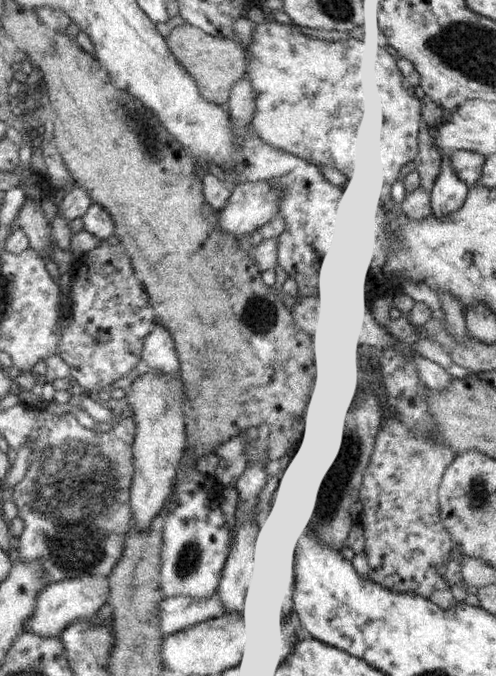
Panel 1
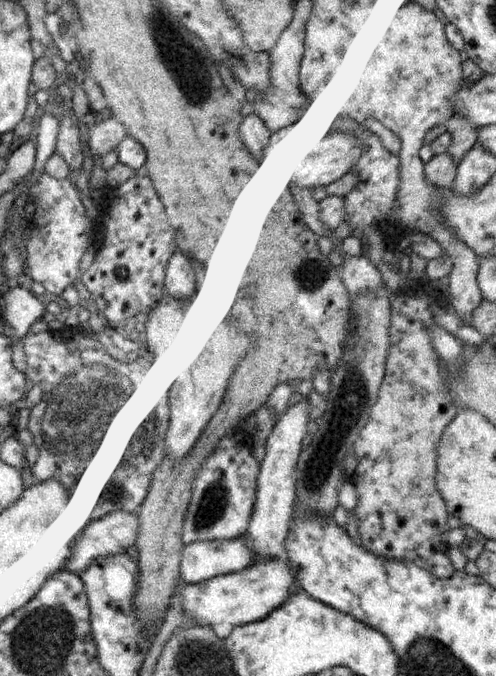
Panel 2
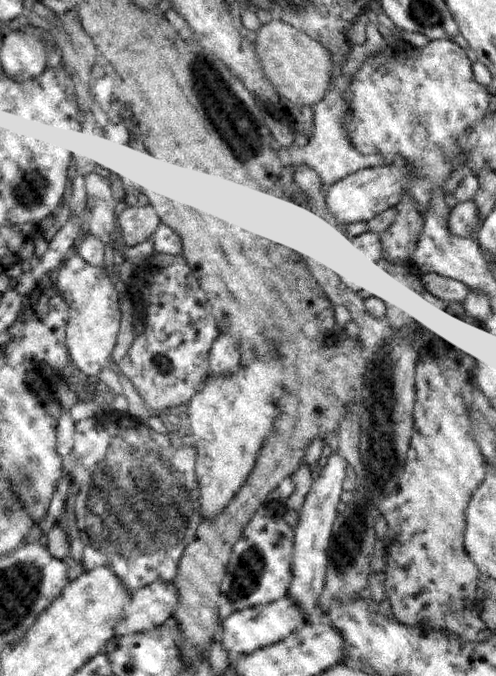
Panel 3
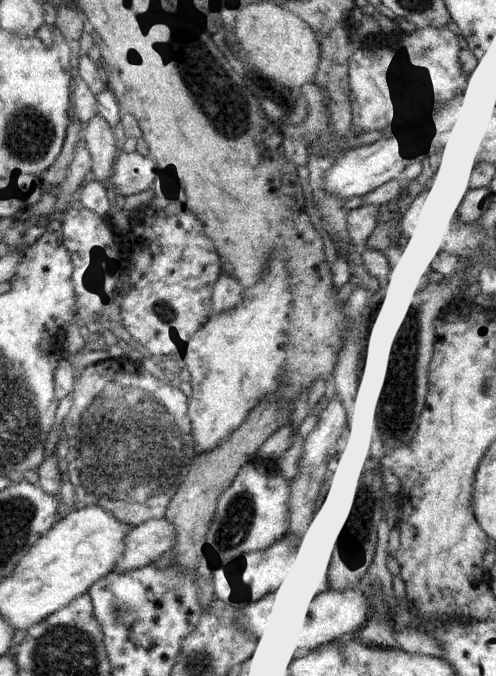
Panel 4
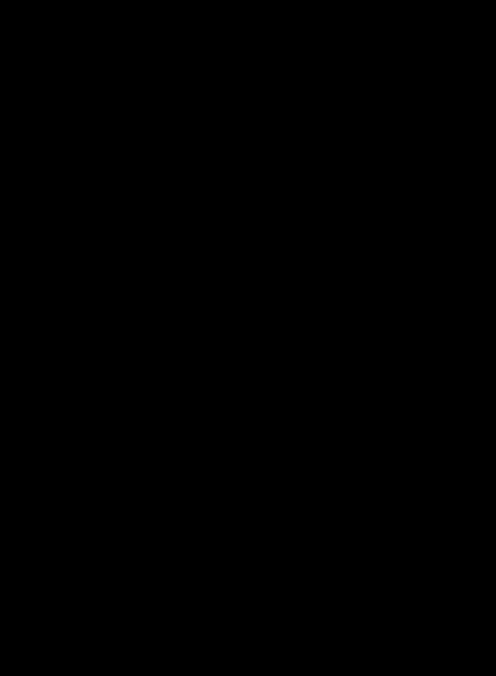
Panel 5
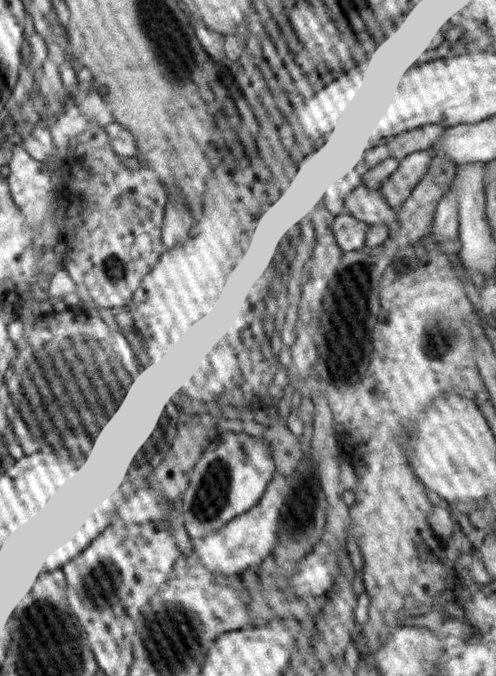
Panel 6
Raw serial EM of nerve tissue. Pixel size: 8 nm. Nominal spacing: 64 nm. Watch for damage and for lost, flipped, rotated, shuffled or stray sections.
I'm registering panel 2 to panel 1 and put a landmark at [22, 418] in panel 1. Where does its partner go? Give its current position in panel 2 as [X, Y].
[44, 346]

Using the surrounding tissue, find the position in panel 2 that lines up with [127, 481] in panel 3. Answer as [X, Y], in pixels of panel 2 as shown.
[83, 391]

